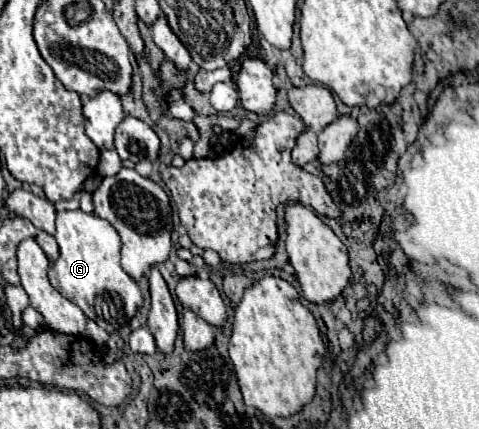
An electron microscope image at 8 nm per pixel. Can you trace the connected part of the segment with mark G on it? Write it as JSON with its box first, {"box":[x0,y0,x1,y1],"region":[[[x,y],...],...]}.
{"box":[49,210,143,334],"region":[[[81,210],[59,212],[55,238],[61,248],[61,256],[49,266],[49,280],[53,288],[77,304],[87,318],[95,320],[109,334],[129,324],[143,306],[143,294],[137,282],[121,268],[121,240],[115,228],[95,214],[85,214]]]}

